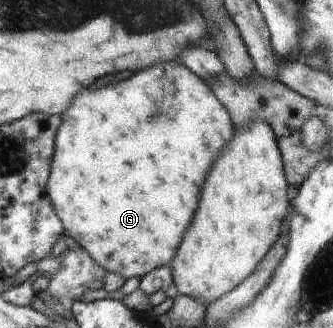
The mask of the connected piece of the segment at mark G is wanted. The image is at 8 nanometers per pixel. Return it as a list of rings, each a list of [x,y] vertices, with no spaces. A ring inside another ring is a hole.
[[[157,62],[141,72],[131,74],[131,78],[121,80],[121,82],[111,82],[99,90],[83,90],[67,112],[63,116],[63,128],[59,128],[59,140],[55,140],[55,164],[51,164],[49,178],[49,192],[51,200],[55,200],[55,210],[59,216],[63,216],[63,228],[65,232],[79,246],[99,263],[101,268],[116,274],[121,274],[123,278],[143,278],[149,272],[153,272],[159,266],[171,266],[175,254],[179,250],[179,244],[182,243],[183,235],[186,234],[187,228],[191,226],[191,220],[194,219],[195,208],[197,208],[197,198],[199,198],[199,186],[203,184],[211,164],[221,158],[227,152],[227,146],[231,144],[235,136],[235,124],[230,111],[215,96],[214,90],[210,85],[198,77],[186,65],[178,62]]]

